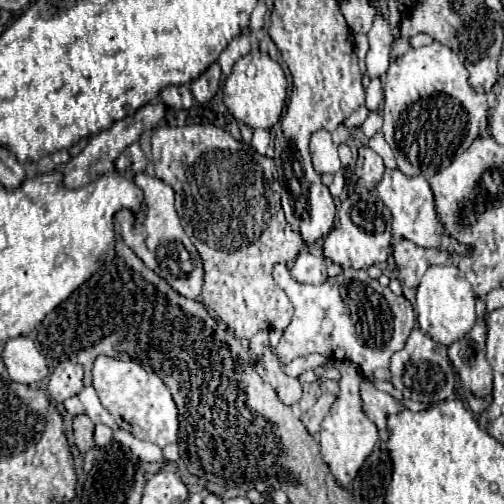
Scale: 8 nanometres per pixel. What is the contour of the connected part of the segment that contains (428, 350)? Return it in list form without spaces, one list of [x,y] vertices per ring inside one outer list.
[[[412,329],[406,345],[392,355],[390,359],[390,375],[392,375],[392,385],[402,391],[402,395],[412,401],[420,403],[436,403],[444,401],[454,395],[456,389],[456,375],[452,371],[452,365],[448,357],[440,351],[440,347],[420,329]]]

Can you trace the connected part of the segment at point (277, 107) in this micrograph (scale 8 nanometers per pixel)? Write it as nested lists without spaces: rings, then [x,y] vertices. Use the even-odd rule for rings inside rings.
[[[254,51],[240,57],[224,83],[224,103],[228,111],[252,129],[270,129],[280,121],[286,101],[286,77],[282,67],[266,53]]]

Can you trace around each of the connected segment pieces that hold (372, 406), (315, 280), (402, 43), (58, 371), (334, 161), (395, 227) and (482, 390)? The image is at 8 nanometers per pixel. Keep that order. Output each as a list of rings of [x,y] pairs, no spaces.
[[[368,379],[363,380],[360,386],[360,395],[366,417],[378,427],[378,431],[384,433],[386,417],[388,417],[388,413],[400,413],[400,409],[402,409],[400,401],[396,401],[392,395],[382,393],[376,387],[372,387],[372,383]]]
[[[300,253],[294,267],[290,269],[290,275],[298,283],[310,283],[310,285],[324,283],[326,281],[324,257],[316,257],[312,253]]]
[[[394,37],[392,47],[390,47],[390,59],[396,59],[398,55],[404,55],[408,49],[410,49],[410,45],[408,45],[406,39],[402,39],[402,37]]]
[[[72,361],[58,363],[48,381],[48,395],[54,401],[62,403],[68,397],[80,393],[80,389],[82,389],[82,365]]]
[[[316,131],[310,139],[310,153],[312,153],[312,163],[316,173],[338,173],[342,169],[336,145],[332,143],[332,137],[328,131]]]
[[[386,169],[382,181],[378,183],[378,197],[392,213],[392,235],[394,239],[410,239],[420,247],[438,247],[444,251],[466,253],[464,245],[452,241],[452,237],[444,235],[440,229],[440,221],[436,221],[436,209],[432,199],[432,189],[424,177],[408,177],[400,169]]]
[[[478,319],[474,329],[460,341],[448,347],[450,361],[460,375],[464,389],[486,397],[492,391],[492,367],[486,361],[486,325],[484,319]]]

